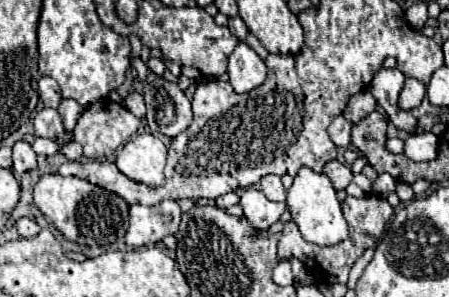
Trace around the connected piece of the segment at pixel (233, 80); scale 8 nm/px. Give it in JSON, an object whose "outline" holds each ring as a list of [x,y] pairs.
{"outline":[[[238,42],[238,46],[228,58],[228,76],[232,88],[238,94],[250,92],[264,82],[266,64],[246,42]]]}

